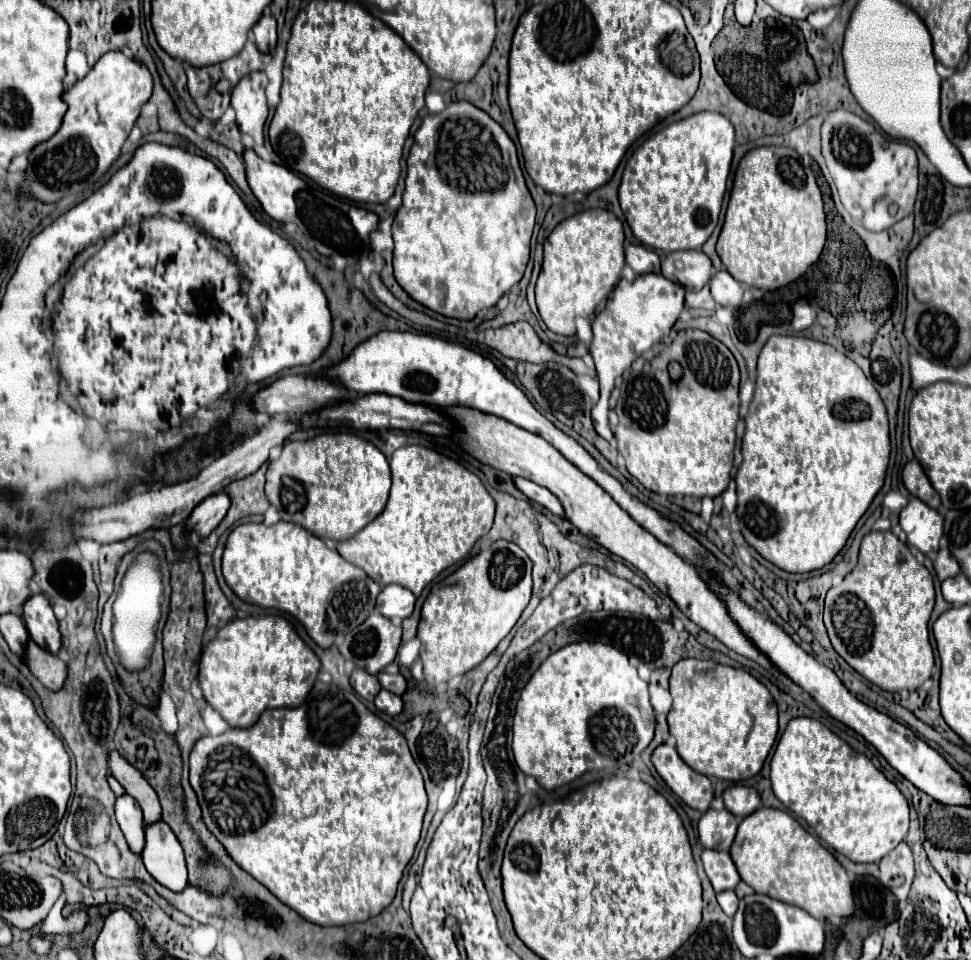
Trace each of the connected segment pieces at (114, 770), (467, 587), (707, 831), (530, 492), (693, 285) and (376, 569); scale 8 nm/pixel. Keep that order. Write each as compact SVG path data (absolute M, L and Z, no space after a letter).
M118 749L108 751L108 769L116 777L116 781L126 789L128 795L132 795L142 811L144 811L144 823L154 823L160 819L160 801L156 791L150 787L150 783L142 777L142 773L128 763Z
M496 541L492 543L490 549L480 551L476 557L466 561L452 575L448 575L444 581L430 589L422 607L422 617L416 635L422 643L420 659L424 665L424 679L428 687L436 687L456 675L468 673L470 669L478 667L498 647L498 643L512 631L512 627L516 625L516 621L520 619L522 611L530 601L532 591L530 571L532 561L516 543Z
M708 809L698 821L700 843L708 849L728 851L736 835L738 821L728 809Z
M514 477L514 483L516 483L516 487L518 487L530 501L540 503L542 507L546 507L546 509L552 511L554 515L566 519L566 513L564 513L564 507L562 507L562 503L560 503L560 499L554 497L546 487L540 487L540 485L536 485L536 483L528 481L528 479L522 479L522 477L518 477L518 479Z
M700 249L698 251L674 251L662 257L662 275L670 281L680 283L686 291L700 291L710 281L710 271L712 271L712 261Z
M400 447L394 451L390 467L392 489L386 509L358 537L338 543L336 549L382 587L396 583L418 597L444 569L466 559L474 543L490 531L494 499L474 473L426 447Z

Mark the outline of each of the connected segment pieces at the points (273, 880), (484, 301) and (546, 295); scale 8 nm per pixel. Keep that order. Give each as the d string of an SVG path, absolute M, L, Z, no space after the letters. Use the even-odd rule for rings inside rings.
M316 681L310 689L306 701L294 709L268 709L264 711L252 727L246 729L228 729L216 737L202 737L196 741L190 753L190 785L198 795L198 803L202 807L204 823L208 831L224 845L226 853L256 881L260 881L272 895L290 905L296 913L300 913L306 921L316 925L348 925L368 921L384 907L392 903L396 895L396 887L402 879L402 873L408 861L414 855L414 847L420 839L422 819L426 811L426 791L422 773L412 759L408 743L402 733L382 721L378 715L368 711L364 703L354 695L336 685L326 685Z
M452 101L440 113L428 113L414 133L402 205L392 223L394 275L400 287L424 307L454 319L472 319L480 309L494 307L516 285L526 269L536 207L518 165L516 147L506 131L468 101Z
M606 209L576 213L554 227L544 243L544 263L536 281L536 305L550 331L574 335L574 317L590 317L596 305L608 299L624 265L622 245L622 223Z

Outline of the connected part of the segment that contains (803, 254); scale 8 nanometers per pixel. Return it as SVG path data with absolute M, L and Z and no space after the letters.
M756 147L750 149L738 163L730 203L726 209L724 225L716 243L716 253L728 273L750 287L774 291L796 281L806 269L818 261L826 243L826 221L822 195L816 185L812 169L804 167L798 153L790 147Z

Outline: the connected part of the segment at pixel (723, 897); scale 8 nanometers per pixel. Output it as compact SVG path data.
M730 889L720 891L720 893L716 893L716 899L718 899L718 903L720 903L722 911L724 911L728 917L732 917L732 915L736 913L738 897L736 897L736 893L734 893L734 891L730 891Z

